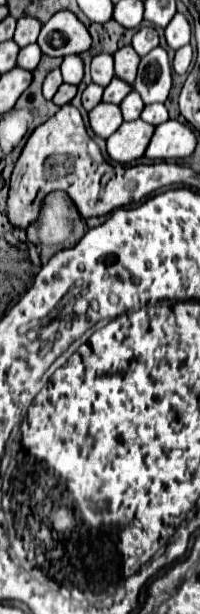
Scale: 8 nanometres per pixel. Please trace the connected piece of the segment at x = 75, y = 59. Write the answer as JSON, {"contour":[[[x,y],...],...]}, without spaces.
{"contour":[[[78,55],[64,57],[64,61],[60,65],[60,71],[62,71],[62,79],[66,83],[78,85],[82,81],[82,59]]]}

